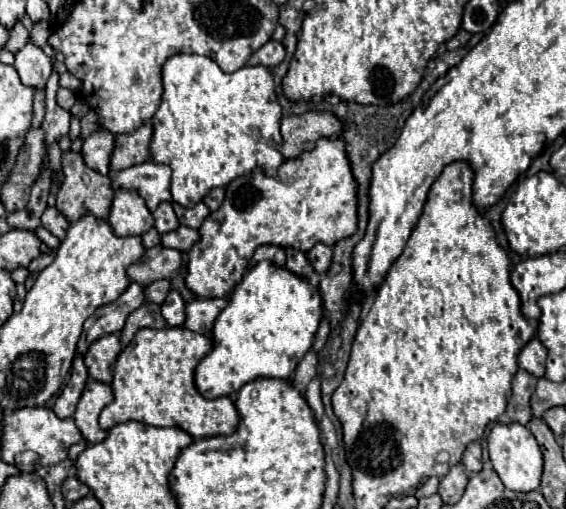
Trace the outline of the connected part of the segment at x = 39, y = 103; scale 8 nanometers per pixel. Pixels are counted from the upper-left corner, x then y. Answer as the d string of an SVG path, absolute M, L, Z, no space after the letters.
M37 91L37 95L35 95L35 113L33 113L33 129L37 129L41 125L43 115L45 115L45 93Z

